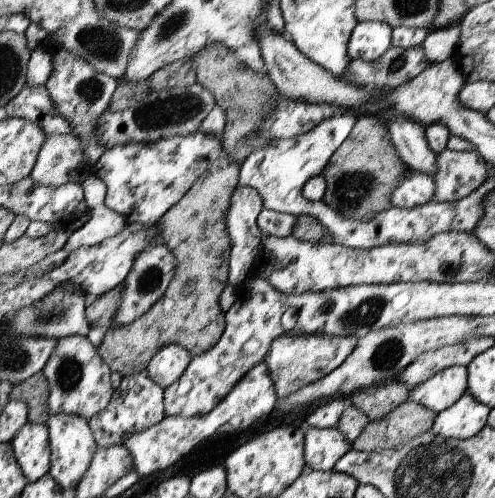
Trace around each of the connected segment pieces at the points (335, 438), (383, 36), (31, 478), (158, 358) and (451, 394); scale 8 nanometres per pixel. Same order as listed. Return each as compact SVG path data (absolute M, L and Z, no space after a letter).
M305 427L304 430L306 431L306 464L314 471L333 470L337 466L338 460L353 448L345 434L337 427L323 429Z
M358 21L357 28L349 40L348 51L351 60L378 60L390 48L392 29L389 24L383 22Z
M26 423L11 444L28 482L36 482L49 474L51 448L47 424Z
M168 344L156 351L146 371L165 389L176 384L192 362L193 356L189 349L185 349L182 345Z
M456 365L444 368L436 376L418 384L410 393L410 401L423 404L435 413L442 412L456 404L468 388L468 370L465 366Z

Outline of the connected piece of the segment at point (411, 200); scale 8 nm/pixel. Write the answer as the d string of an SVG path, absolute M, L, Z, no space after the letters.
M408 170L400 186L392 192L392 205L412 210L416 206L428 204L434 201L434 187L433 176Z

